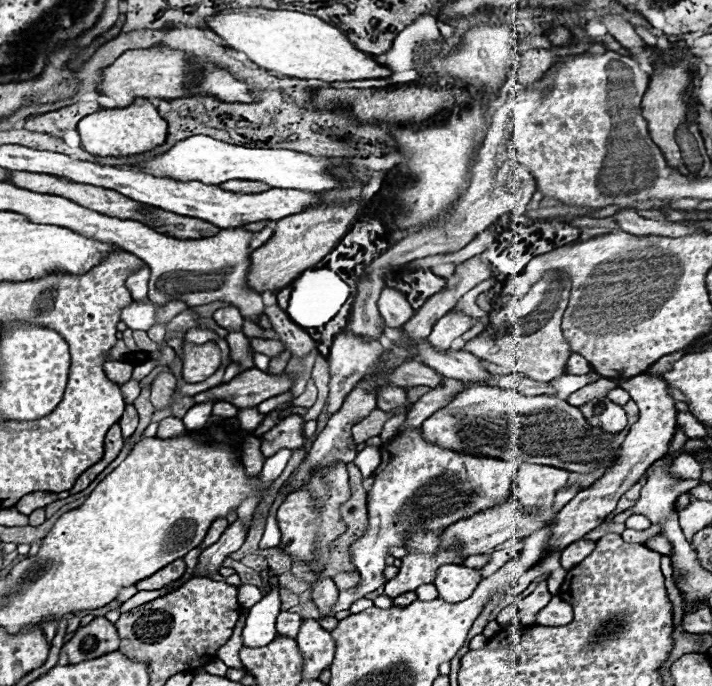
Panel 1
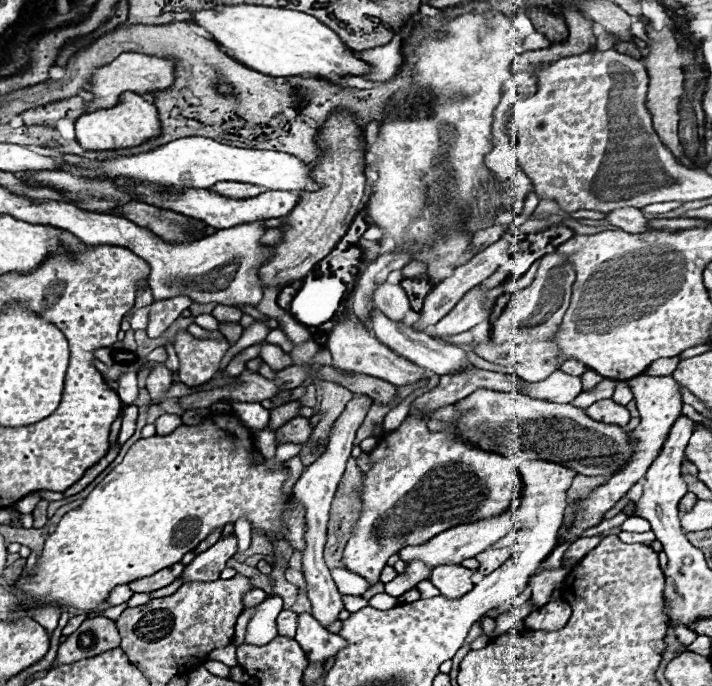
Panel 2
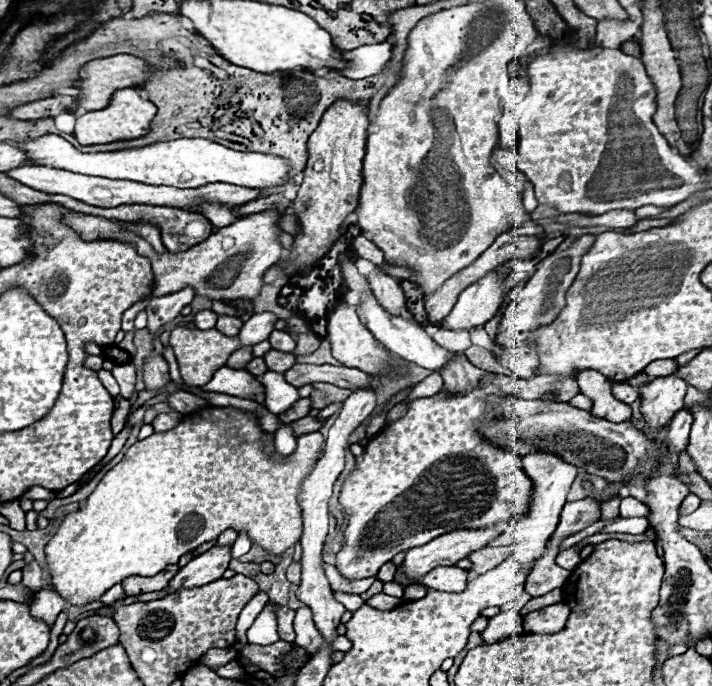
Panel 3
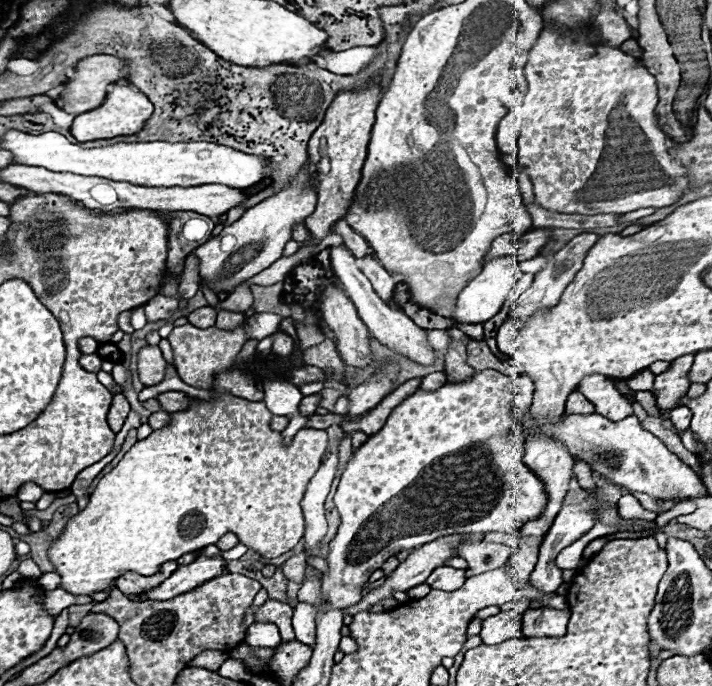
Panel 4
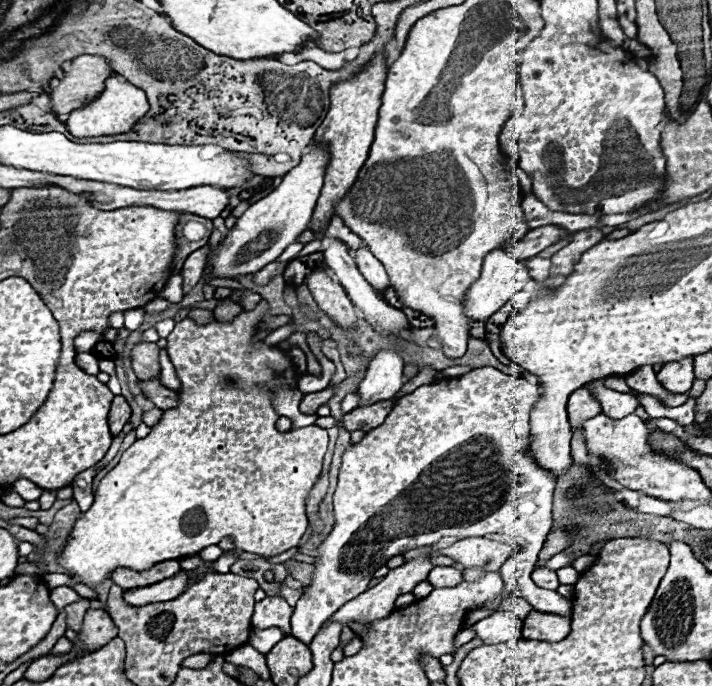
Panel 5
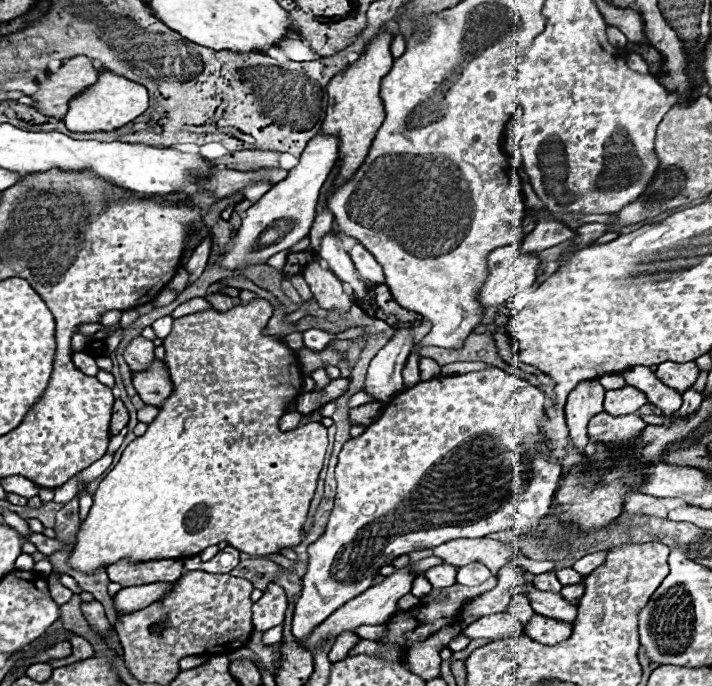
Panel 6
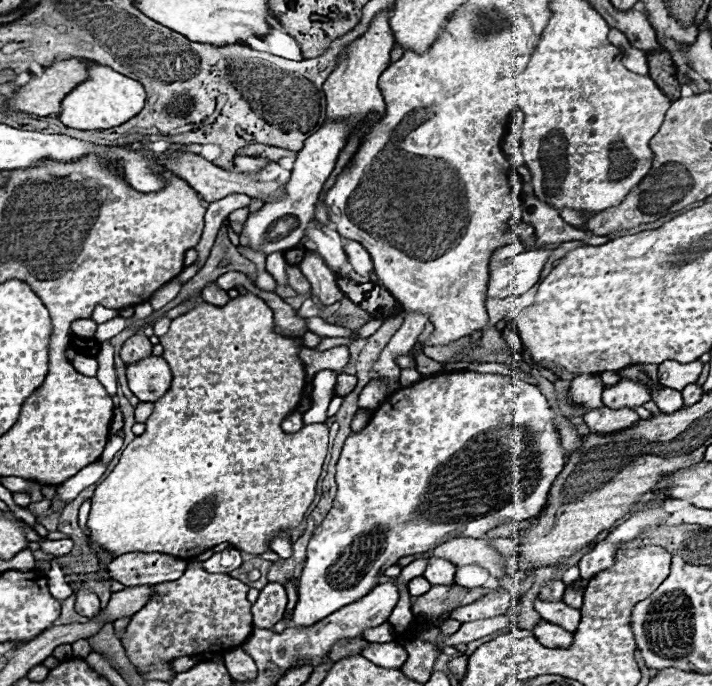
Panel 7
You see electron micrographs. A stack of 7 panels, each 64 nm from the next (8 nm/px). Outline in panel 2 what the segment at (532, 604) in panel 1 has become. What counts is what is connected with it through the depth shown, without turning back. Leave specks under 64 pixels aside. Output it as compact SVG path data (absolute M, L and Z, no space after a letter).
M558 568L558 570L540 570L532 580L530 580L530 588L532 588L532 600L542 606L548 602L552 590L556 586L562 584L562 580L566 578L570 570L568 568Z

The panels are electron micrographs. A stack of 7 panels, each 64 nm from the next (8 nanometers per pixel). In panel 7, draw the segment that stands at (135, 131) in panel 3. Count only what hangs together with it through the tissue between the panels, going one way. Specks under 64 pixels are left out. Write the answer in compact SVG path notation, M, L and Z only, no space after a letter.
M86 62L86 70L88 78L82 84L78 84L74 92L68 92L60 104L58 118L62 120L62 124L78 130L104 130L130 120L138 114L138 110L142 110L146 92L140 82L126 78L110 66L98 62Z

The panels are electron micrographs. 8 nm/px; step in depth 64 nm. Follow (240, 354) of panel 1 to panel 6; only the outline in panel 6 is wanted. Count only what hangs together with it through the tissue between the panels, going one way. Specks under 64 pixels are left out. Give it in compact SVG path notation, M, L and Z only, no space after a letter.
M220 292L218 294L206 294L204 298L212 304L214 310L222 310L224 312L224 310L228 310L228 308L234 306L234 300L230 296L226 296L226 294L220 294Z

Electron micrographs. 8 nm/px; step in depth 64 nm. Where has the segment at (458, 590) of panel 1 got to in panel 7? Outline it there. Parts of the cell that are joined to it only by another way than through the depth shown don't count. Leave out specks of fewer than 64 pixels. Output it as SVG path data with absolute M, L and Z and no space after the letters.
M430 558L424 578L430 584L450 584L454 582L454 574L456 574L456 566L444 558Z

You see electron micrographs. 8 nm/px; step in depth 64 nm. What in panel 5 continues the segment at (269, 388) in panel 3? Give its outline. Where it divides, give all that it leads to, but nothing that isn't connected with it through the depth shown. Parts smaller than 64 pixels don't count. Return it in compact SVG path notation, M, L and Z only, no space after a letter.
M280 390L276 396L274 396L274 408L280 416L288 416L294 420L292 428L302 428L302 426L308 426L308 424L314 424L316 422L316 414L314 416L304 416L300 414L298 410L298 404L302 400L302 392L300 390Z

